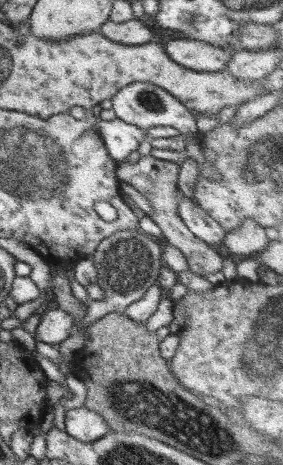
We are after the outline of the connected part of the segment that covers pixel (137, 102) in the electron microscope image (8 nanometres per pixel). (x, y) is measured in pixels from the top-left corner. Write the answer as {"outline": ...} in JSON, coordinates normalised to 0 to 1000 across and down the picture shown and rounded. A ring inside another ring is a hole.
{"outline":[[[484,176],[445,183],[417,196],[410,206],[392,211],[396,234],[410,243],[410,254],[481,269],[498,277],[523,277],[551,271],[611,273],[640,288],[654,290],[657,301],[657,333],[671,335],[707,355],[728,355],[728,381],[756,381],[760,391],[770,387],[770,368],[756,363],[756,355],[742,355],[742,346],[728,346],[728,338],[714,338],[714,318],[696,301],[703,280],[696,275],[696,245],[664,237],[640,217],[615,211],[580,191],[512,176]]]}

